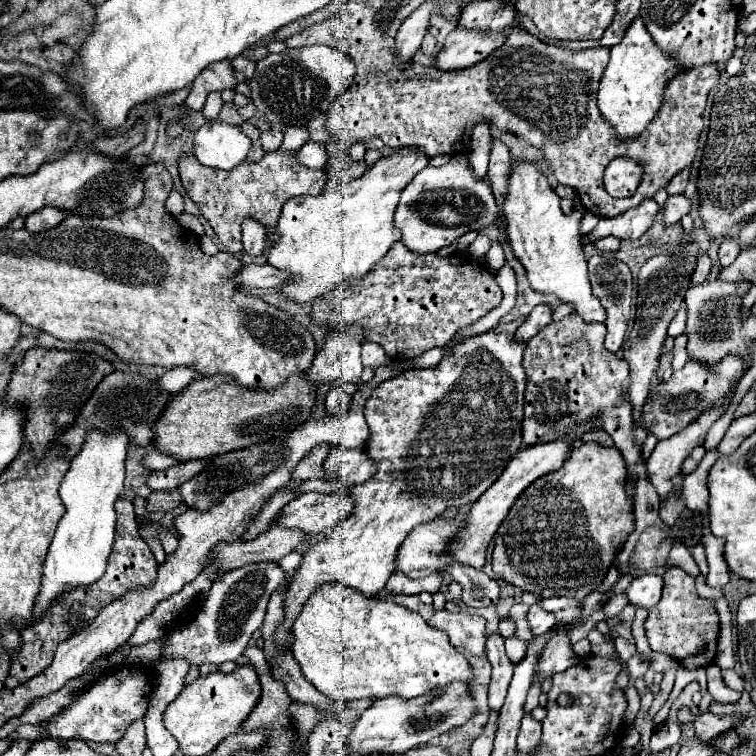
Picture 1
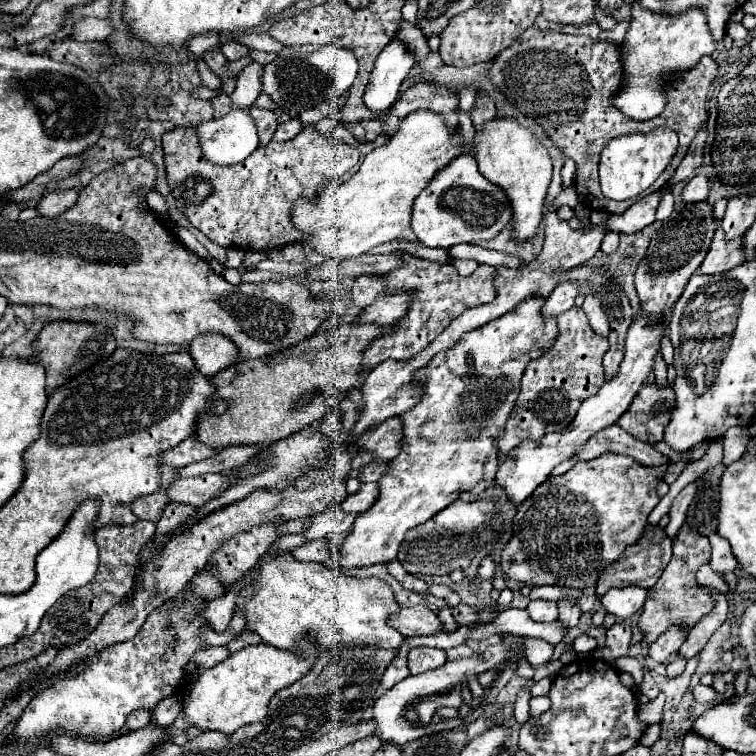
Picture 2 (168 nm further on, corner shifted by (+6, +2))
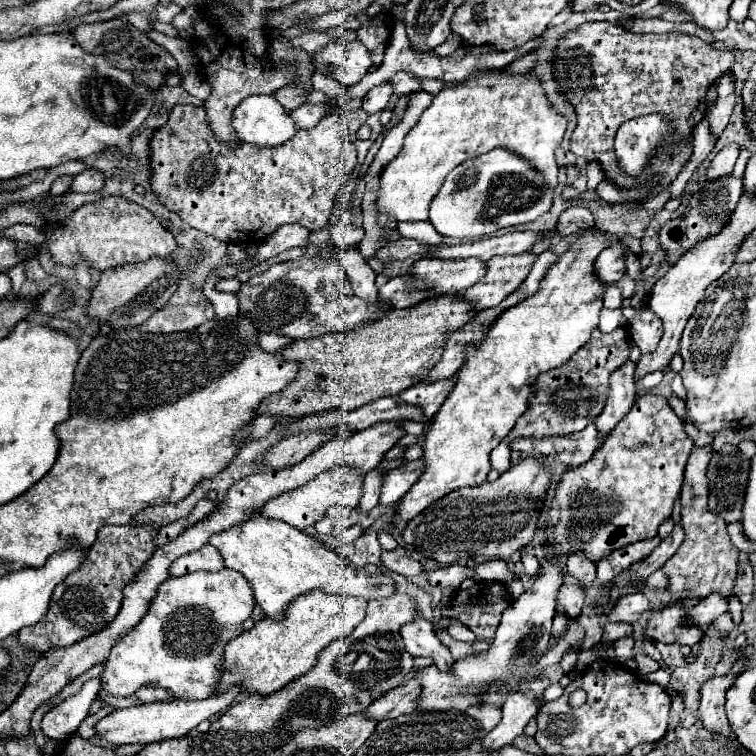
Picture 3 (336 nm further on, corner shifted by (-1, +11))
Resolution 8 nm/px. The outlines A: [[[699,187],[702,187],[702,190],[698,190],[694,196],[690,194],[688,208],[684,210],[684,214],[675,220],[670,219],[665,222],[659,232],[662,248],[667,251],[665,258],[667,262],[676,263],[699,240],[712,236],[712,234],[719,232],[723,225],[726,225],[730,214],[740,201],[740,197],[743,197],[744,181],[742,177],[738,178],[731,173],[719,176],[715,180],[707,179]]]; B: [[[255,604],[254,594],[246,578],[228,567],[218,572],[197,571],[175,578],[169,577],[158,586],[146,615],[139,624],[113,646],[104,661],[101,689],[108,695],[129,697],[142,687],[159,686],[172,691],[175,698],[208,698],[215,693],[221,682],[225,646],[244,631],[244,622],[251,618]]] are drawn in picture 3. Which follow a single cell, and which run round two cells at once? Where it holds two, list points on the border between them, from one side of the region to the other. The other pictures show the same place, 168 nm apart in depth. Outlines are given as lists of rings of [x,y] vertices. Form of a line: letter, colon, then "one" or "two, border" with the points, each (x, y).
A: one
B: one

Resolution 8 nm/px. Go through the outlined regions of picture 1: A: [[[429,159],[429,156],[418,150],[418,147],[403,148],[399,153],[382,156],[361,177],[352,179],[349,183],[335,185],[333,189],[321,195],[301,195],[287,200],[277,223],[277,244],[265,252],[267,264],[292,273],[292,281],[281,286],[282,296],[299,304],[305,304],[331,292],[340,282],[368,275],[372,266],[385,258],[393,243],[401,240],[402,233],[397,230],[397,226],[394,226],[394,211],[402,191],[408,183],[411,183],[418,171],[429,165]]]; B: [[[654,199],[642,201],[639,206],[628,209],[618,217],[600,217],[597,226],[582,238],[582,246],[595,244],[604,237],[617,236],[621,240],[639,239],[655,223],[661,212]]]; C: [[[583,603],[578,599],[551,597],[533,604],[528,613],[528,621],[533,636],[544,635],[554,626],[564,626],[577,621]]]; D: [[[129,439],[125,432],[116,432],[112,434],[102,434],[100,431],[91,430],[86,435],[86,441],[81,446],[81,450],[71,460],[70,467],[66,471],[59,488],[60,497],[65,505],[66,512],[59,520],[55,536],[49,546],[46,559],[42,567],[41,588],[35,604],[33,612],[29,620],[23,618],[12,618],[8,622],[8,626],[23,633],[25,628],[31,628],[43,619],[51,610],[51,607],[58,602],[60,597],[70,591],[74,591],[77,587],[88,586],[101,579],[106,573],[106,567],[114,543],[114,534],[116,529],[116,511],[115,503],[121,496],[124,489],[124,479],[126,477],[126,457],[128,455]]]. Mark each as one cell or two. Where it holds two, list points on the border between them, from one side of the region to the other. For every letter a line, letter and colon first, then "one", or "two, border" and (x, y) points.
A: one
B: one
C: two, border (538, 603), (553, 615), (559, 625)
D: one

